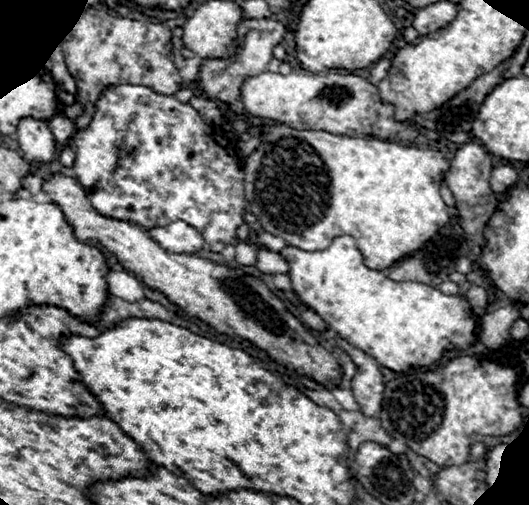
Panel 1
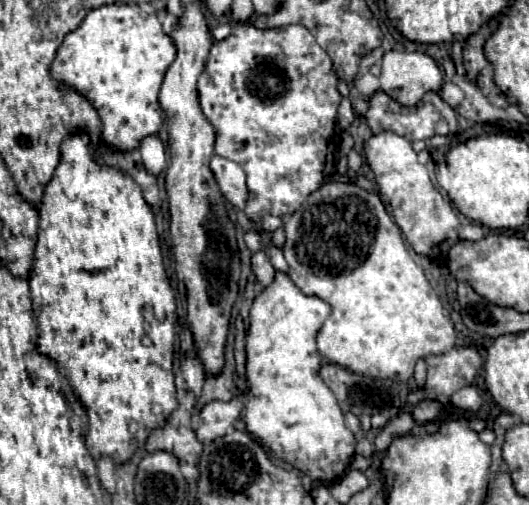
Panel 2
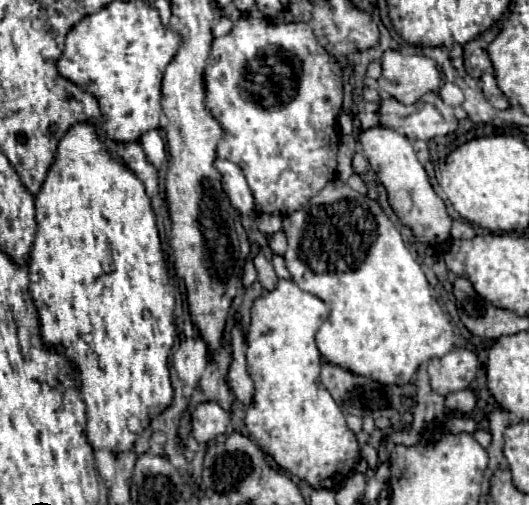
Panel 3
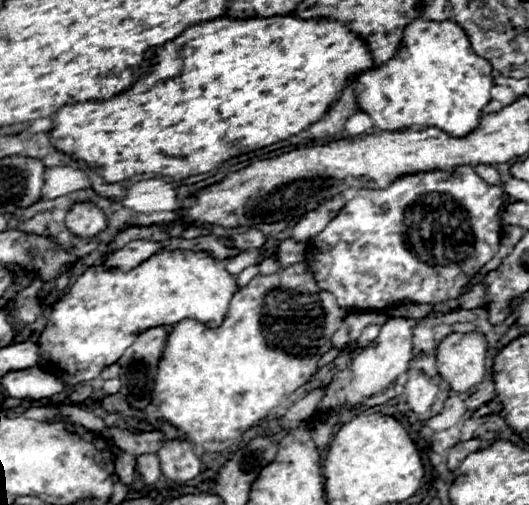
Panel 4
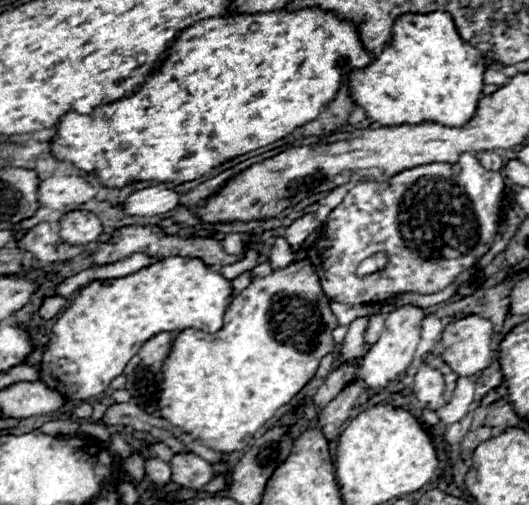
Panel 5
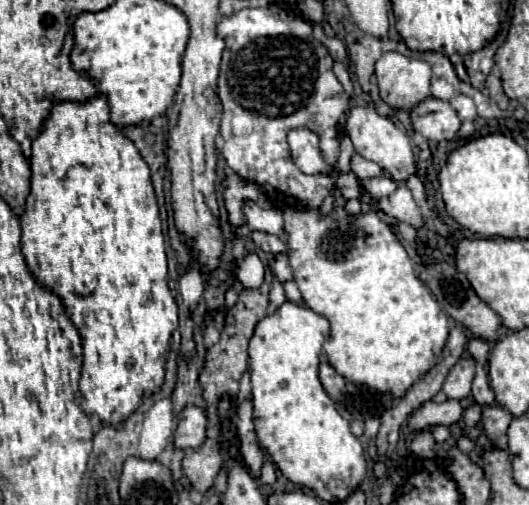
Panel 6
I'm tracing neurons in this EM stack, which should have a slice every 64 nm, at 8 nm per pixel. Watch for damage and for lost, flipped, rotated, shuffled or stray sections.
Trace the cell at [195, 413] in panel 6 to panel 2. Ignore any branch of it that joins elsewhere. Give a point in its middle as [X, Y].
[218, 417]

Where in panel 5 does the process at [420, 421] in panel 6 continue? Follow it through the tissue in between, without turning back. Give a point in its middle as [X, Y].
[159, 473]

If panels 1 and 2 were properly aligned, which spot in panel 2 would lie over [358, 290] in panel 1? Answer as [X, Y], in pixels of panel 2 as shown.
[292, 350]

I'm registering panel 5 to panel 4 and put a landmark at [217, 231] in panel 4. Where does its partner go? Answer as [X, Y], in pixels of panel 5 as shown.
[215, 234]

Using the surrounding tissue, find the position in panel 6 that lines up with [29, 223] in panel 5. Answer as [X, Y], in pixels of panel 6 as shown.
[180, 474]

